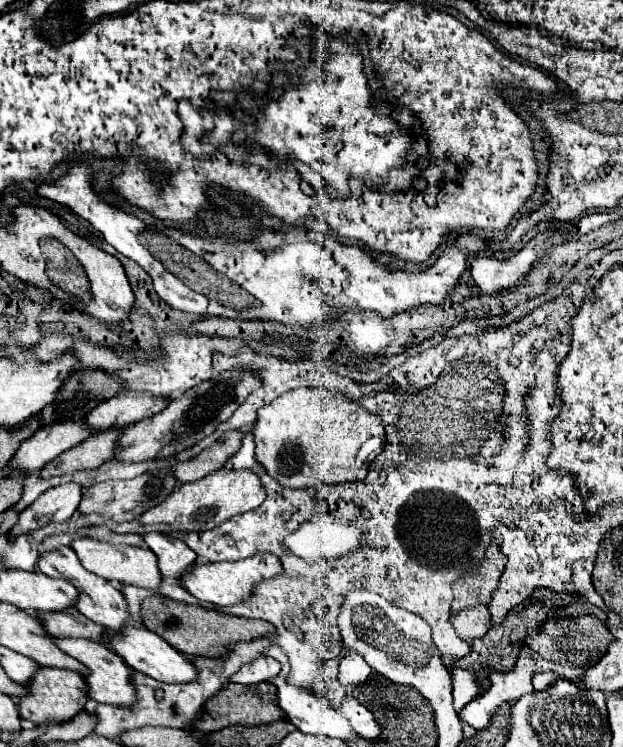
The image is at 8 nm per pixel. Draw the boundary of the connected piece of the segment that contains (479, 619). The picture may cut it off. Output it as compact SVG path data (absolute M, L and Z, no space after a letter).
M484 604L472 606L472 608L464 608L456 614L450 614L450 622L456 628L458 636L466 642L474 640L474 638L482 638L488 630L490 630L490 612Z

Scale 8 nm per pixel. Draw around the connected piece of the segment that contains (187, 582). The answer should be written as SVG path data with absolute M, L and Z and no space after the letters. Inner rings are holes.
M258 552L250 558L242 558L234 562L192 564L192 568L186 574L182 574L180 586L186 588L186 592L190 592L202 602L212 602L216 606L230 606L230 604L236 604L238 600L246 600L246 596L250 596L250 590L256 582L266 580L270 576L278 576L278 572L282 572L280 560L274 554Z

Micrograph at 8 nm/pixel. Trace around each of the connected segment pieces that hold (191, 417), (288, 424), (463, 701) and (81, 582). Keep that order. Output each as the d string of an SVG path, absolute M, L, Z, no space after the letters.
M234 368L230 372L222 372L222 376L214 376L212 380L206 380L194 388L190 388L180 398L172 400L166 410L160 414L154 414L146 420L140 420L128 428L124 428L120 436L120 446L114 454L114 458L124 462L144 462L154 458L166 458L174 456L180 450L186 450L212 434L216 426L232 416L232 412L254 392L262 386L262 380L258 372L246 370L246 368Z
M294 388L258 410L258 420L254 424L254 442L256 460L264 464L270 476L274 476L282 486L310 488L320 482L340 484L366 478L370 462L382 452L386 432L382 420L376 414L366 410L362 404L346 398L344 394L334 394L324 388Z
M450 668L450 674L452 674L452 694L454 694L454 708L460 718L460 710L472 702L480 692L480 685L478 680L468 668Z
M60 546L56 550L50 550L50 552L44 552L40 554L36 566L40 568L42 574L50 576L50 578L64 578L68 580L76 590L78 590L78 598L76 598L76 610L80 614L84 614L86 618L90 618L92 622L104 626L104 628L110 628L110 630L116 630L116 628L122 628L122 624L126 624L126 618L128 618L128 610L126 610L126 602L120 594L120 590L116 590L108 580L88 572L80 560L74 556L72 548L70 546Z

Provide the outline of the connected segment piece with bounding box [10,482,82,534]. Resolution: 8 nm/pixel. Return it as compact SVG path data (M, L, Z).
M66 482L46 490L36 502L20 512L18 524L10 530L14 532L32 532L48 522L64 522L68 520L80 504L82 486L78 482Z

